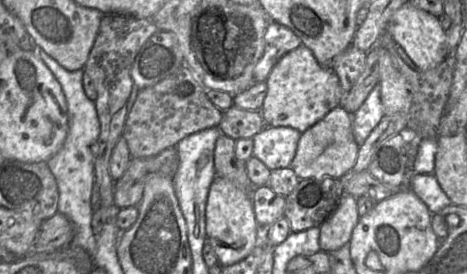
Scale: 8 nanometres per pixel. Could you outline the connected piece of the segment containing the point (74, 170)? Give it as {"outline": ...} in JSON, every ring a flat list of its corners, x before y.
{"outline":[[40,47,33,49,54,77,61,85,67,105,68,127,63,145,51,158,47,160,49,170,53,174,58,189,57,212,65,215,74,226,74,236,69,247,80,247,94,256,96,251,96,236,93,234,91,194,94,186,94,159,92,145,99,135,99,120,96,113,95,102,88,99,82,85,83,69,67,71,52,59]]}

